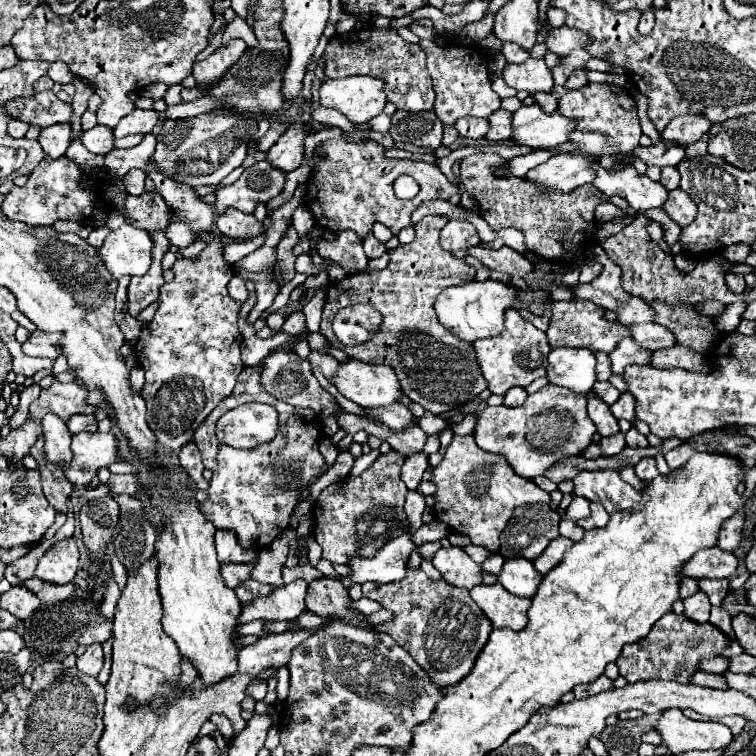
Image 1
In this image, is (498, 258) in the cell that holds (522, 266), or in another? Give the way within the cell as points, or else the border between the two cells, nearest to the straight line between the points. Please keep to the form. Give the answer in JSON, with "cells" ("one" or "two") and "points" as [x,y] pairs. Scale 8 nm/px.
{"cells":"one","points":[[511,257]]}

